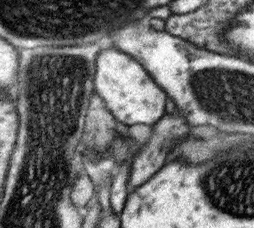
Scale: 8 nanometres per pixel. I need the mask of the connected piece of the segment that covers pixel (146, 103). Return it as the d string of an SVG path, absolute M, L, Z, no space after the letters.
M112 46L97 53L95 64L94 90L116 121L127 126L137 123L151 126L164 117L167 94L153 82L140 62Z

